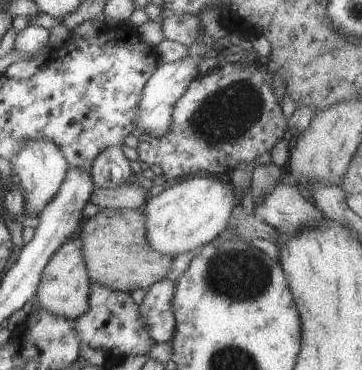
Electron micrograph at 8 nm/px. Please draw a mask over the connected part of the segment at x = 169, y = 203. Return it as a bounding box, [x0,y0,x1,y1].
[143,175,236,258]

